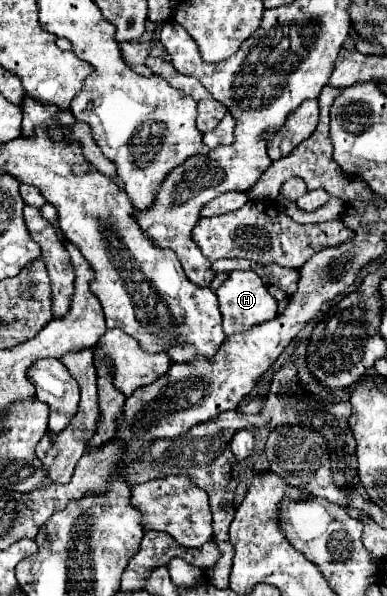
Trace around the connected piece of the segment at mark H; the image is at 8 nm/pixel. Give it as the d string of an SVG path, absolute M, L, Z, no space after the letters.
M246 270L230 272L228 278L216 290L216 296L218 296L218 304L220 304L226 334L246 332L252 326L256 326L260 322L266 322L266 320L272 320L278 314L278 301L274 296L270 296L270 292L262 284L260 276L254 274L254 272L246 272Z

